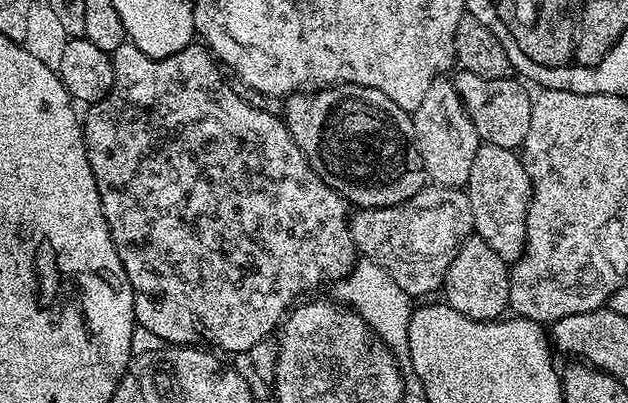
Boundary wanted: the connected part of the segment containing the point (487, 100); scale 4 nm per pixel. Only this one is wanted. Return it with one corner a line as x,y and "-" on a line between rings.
460,69
457,74
457,77
454,77
456,90
481,142
494,147
519,150
526,139
526,131
530,131
533,103
530,93
528,97
527,91
519,85
521,82
512,77
482,79
482,75
474,75
465,69

